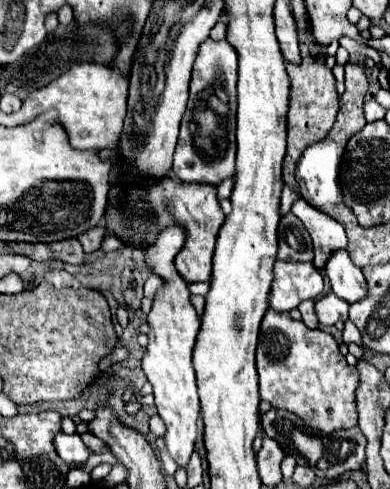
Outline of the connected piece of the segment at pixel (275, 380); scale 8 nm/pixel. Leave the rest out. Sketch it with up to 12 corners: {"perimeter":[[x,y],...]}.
{"perimeter":[[268,311],[260,397],[328,435],[358,425],[332,335]]}

